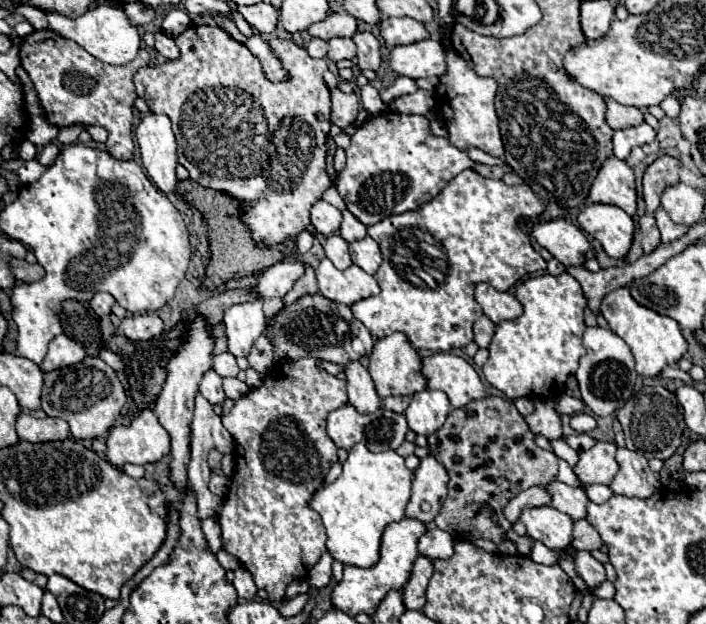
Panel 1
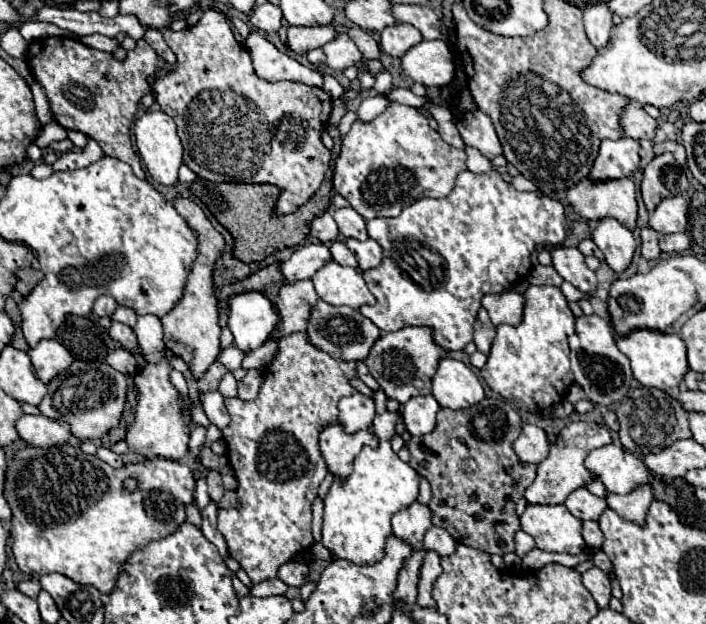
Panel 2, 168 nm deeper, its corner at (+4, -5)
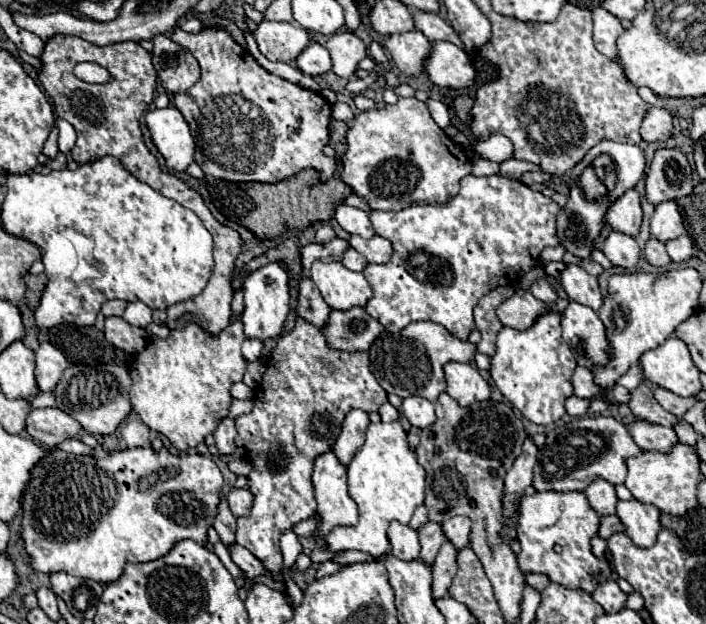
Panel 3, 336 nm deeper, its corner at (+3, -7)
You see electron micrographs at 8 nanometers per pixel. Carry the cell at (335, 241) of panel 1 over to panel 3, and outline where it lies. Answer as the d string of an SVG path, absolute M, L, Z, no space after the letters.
M347 249L341 263L343 263L347 269L351 269L351 271L363 271L365 265L367 265L367 259L365 259L361 253L357 253L355 249Z

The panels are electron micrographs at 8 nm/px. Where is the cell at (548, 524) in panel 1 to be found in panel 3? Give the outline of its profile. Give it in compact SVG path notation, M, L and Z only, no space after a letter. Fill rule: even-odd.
M533 493L519 501L517 539L521 541L521 553L517 555L523 573L547 573L553 583L583 589L591 593L597 583L609 577L607 559L597 559L591 553L589 539L597 535L599 515L587 505L583 493ZM555 545L561 545L561 553L555 553Z

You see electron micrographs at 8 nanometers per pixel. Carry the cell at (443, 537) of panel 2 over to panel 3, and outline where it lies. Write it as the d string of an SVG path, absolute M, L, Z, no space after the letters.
M451 517L447 521L441 523L445 537L451 541L451 545L455 549L463 549L469 545L469 527L471 523L467 521L467 517Z

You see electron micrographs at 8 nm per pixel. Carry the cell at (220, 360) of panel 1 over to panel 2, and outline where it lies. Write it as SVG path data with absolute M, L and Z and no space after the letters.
M230 345L230 347L226 347L226 349L222 351L222 355L220 355L218 359L220 359L220 363L222 363L228 371L234 371L234 369L238 369L238 367L242 365L242 359L244 359L244 357L246 357L244 351L238 351L238 347Z

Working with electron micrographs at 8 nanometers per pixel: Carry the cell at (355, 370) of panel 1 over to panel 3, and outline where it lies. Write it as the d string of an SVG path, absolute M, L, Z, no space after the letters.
M353 409L347 413L337 443L333 447L335 455L339 457L339 461L343 461L343 465L351 463L355 449L363 443L363 433L367 431L367 425L369 425L369 415L365 411Z

